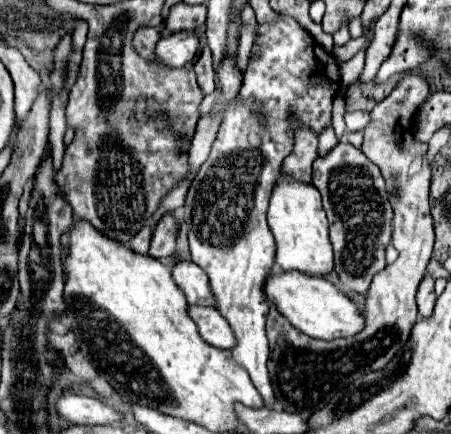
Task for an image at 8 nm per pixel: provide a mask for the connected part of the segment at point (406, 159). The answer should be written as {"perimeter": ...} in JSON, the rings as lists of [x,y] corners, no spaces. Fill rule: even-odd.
{"perimeter":[[[406,74],[396,88],[376,104],[372,124],[364,130],[362,152],[382,170],[386,178],[388,200],[394,208],[394,234],[392,244],[400,252],[398,260],[378,272],[370,284],[366,308],[362,310],[364,328],[340,340],[316,340],[298,332],[284,316],[270,306],[266,332],[270,340],[270,380],[276,402],[286,412],[308,418],[318,408],[324,408],[330,394],[346,388],[352,380],[386,368],[394,354],[408,342],[414,322],[418,318],[416,290],[424,278],[426,264],[432,256],[434,226],[430,216],[428,192],[430,192],[430,164],[424,162],[428,144],[416,140],[413,133],[413,119],[418,107],[430,95],[430,84],[422,74]]]}

